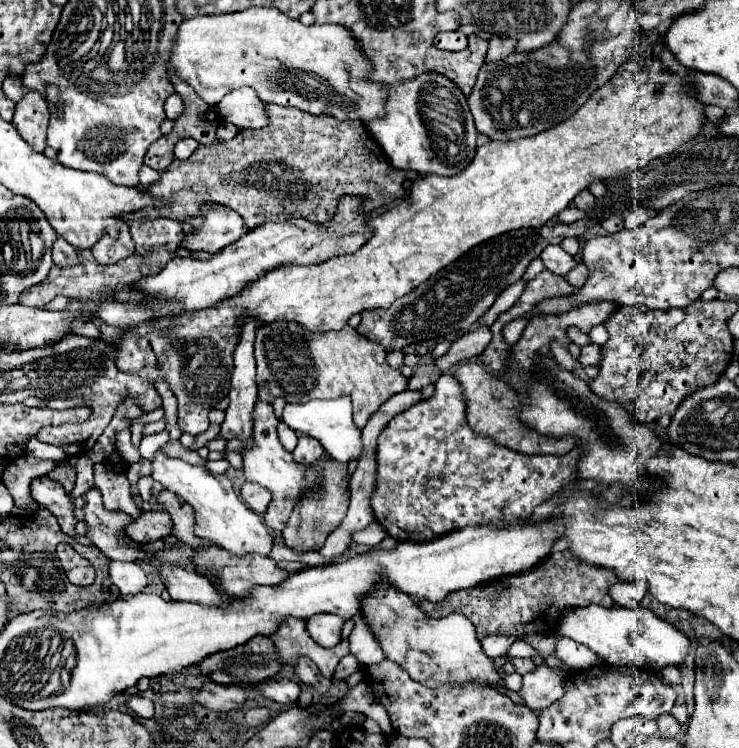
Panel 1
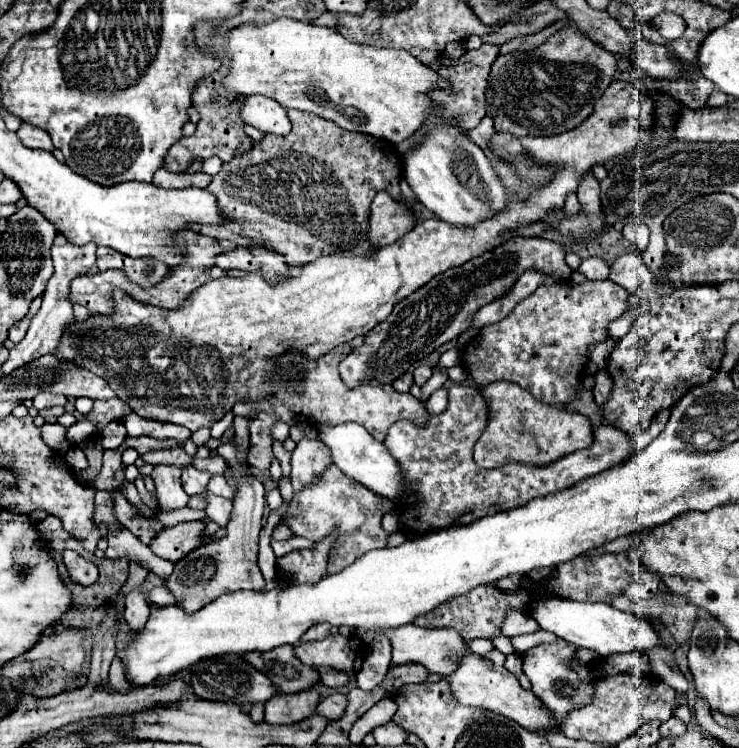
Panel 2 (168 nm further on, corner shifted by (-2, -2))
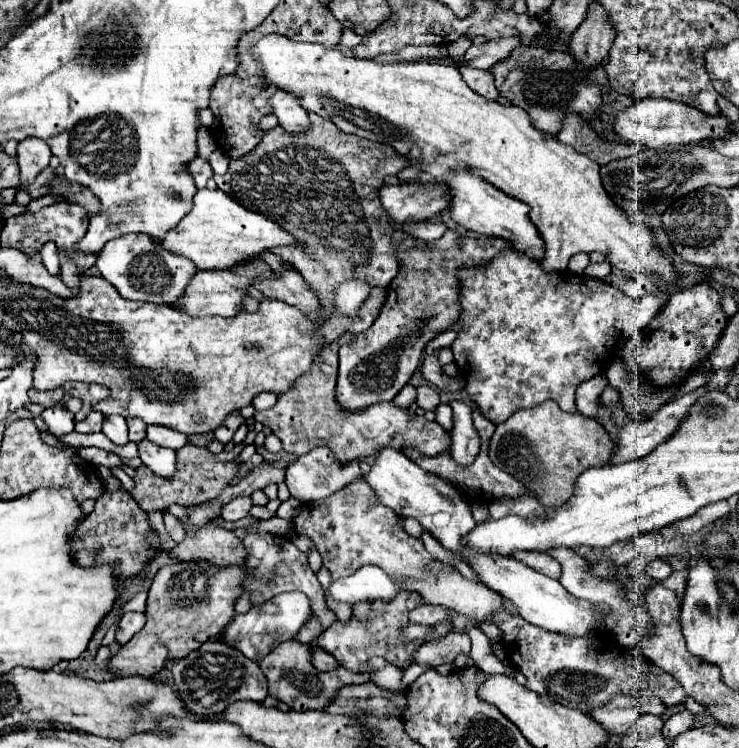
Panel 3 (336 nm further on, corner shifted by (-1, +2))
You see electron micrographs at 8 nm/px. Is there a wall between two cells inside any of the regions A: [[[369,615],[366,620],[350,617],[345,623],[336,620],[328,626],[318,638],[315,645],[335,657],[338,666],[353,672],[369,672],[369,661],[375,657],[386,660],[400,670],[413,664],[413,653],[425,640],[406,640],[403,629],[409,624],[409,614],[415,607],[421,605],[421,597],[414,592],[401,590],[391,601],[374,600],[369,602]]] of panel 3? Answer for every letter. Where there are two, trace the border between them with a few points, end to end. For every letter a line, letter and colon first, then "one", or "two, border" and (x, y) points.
A: one

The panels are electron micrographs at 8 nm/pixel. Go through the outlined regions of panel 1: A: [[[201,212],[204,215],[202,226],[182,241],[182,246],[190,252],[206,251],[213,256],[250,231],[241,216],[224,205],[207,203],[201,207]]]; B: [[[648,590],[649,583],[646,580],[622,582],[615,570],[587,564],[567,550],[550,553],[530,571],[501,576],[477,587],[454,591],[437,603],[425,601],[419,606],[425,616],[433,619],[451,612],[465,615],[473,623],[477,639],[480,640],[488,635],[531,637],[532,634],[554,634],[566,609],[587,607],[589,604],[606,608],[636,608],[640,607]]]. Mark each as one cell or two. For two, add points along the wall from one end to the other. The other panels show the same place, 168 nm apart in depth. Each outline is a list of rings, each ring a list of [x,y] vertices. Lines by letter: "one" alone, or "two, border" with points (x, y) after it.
A: one
B: two, border (620, 581), (615, 582), (608, 589), (608, 594), (616, 605)

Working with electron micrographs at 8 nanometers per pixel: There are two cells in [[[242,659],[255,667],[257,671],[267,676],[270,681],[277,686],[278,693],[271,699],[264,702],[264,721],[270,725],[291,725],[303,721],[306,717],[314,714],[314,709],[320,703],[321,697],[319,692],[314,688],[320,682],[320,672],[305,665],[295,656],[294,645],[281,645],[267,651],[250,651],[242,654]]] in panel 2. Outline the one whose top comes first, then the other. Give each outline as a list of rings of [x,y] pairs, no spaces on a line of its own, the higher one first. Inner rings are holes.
[[[281,645],[267,651],[250,651],[242,659],[267,676],[278,692],[300,693],[320,682],[320,672],[295,656],[294,645]]]
[[[315,688],[300,693],[278,692],[264,702],[264,721],[270,725],[291,725],[314,714],[321,697]]]

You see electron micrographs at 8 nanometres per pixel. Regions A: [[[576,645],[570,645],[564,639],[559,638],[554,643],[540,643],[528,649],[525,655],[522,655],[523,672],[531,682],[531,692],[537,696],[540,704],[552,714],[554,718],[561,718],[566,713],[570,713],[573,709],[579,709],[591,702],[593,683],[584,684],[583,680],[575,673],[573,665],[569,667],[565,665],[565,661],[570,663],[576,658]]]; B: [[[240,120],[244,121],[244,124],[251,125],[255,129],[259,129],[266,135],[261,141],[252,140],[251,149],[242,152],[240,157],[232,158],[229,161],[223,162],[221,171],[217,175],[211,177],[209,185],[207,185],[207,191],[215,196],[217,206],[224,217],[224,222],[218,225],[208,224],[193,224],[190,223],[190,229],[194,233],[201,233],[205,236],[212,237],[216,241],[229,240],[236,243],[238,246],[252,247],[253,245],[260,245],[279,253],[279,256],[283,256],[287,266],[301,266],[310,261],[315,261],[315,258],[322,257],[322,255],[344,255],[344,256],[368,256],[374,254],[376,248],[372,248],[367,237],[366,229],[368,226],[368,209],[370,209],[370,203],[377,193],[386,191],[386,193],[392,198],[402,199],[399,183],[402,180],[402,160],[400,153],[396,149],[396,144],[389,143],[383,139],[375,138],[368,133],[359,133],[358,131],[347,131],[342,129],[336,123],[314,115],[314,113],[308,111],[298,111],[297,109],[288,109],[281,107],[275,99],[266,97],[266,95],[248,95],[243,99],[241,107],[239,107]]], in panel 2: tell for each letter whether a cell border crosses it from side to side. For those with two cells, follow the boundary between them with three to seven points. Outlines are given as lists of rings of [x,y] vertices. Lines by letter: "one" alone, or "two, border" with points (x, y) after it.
A: one
B: two, border (287, 110), (286, 114), (290, 122), (290, 129), (282, 134), (266, 134)

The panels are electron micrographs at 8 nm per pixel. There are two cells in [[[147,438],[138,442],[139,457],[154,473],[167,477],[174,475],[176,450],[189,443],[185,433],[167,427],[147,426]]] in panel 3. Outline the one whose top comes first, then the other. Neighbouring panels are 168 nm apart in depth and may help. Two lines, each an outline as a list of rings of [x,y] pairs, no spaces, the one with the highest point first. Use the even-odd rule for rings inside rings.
[[[150,425],[147,426],[146,432],[150,441],[161,447],[173,449],[173,451],[180,449],[185,443],[189,443],[189,437],[185,433],[167,427]]]
[[[148,438],[142,439],[137,446],[143,465],[147,465],[154,473],[162,477],[174,475],[177,460],[176,451],[161,447]]]

